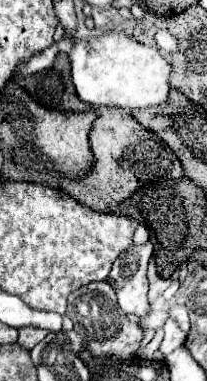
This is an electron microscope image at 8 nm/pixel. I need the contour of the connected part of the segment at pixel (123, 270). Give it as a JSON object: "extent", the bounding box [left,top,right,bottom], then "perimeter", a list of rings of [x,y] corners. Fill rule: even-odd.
{"extent":[109,243,153,317],"perimeter":[[[153,243],[133,245],[129,247],[115,263],[109,273],[109,285],[117,293],[119,307],[125,313],[147,317],[149,301],[147,301],[147,263],[153,255]]]}

